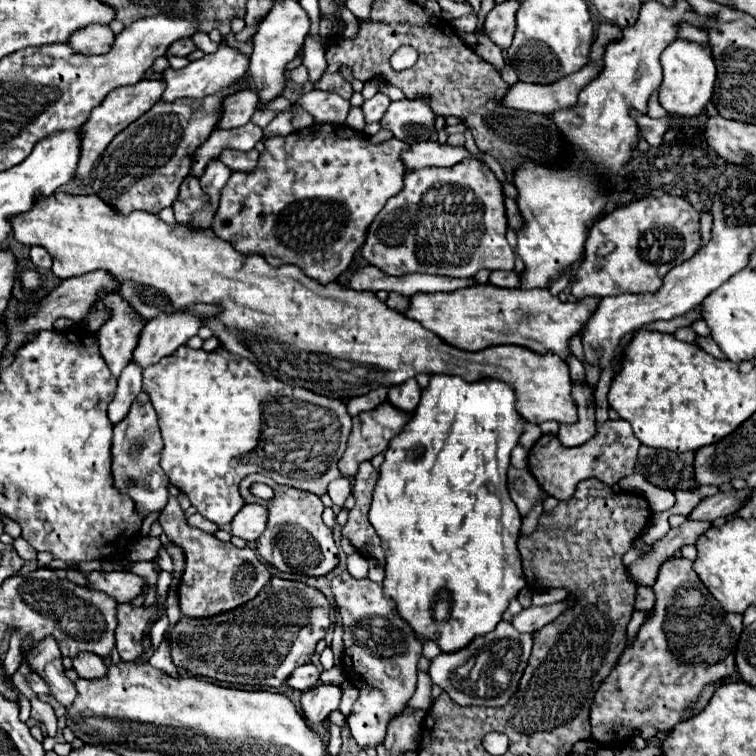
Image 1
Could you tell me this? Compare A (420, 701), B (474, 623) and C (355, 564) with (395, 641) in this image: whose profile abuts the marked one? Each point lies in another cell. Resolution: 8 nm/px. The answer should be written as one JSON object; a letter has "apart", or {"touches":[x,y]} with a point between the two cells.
{"A":{"touches":[414,690]},"B":{"touches":[400,615]},"C":{"touches":[354,576]}}

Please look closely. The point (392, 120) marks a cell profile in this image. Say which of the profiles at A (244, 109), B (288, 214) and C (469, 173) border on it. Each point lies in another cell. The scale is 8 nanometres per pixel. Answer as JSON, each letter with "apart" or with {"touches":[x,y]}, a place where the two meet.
{"A":"apart","B":{"touches":[401,139]},"C":"apart"}

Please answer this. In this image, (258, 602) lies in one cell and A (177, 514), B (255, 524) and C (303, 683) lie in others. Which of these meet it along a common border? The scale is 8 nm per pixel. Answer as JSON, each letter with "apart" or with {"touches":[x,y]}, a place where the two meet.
{"A":{"touches":[231,609]},"B":"apart","C":{"touches":[294,670]}}

